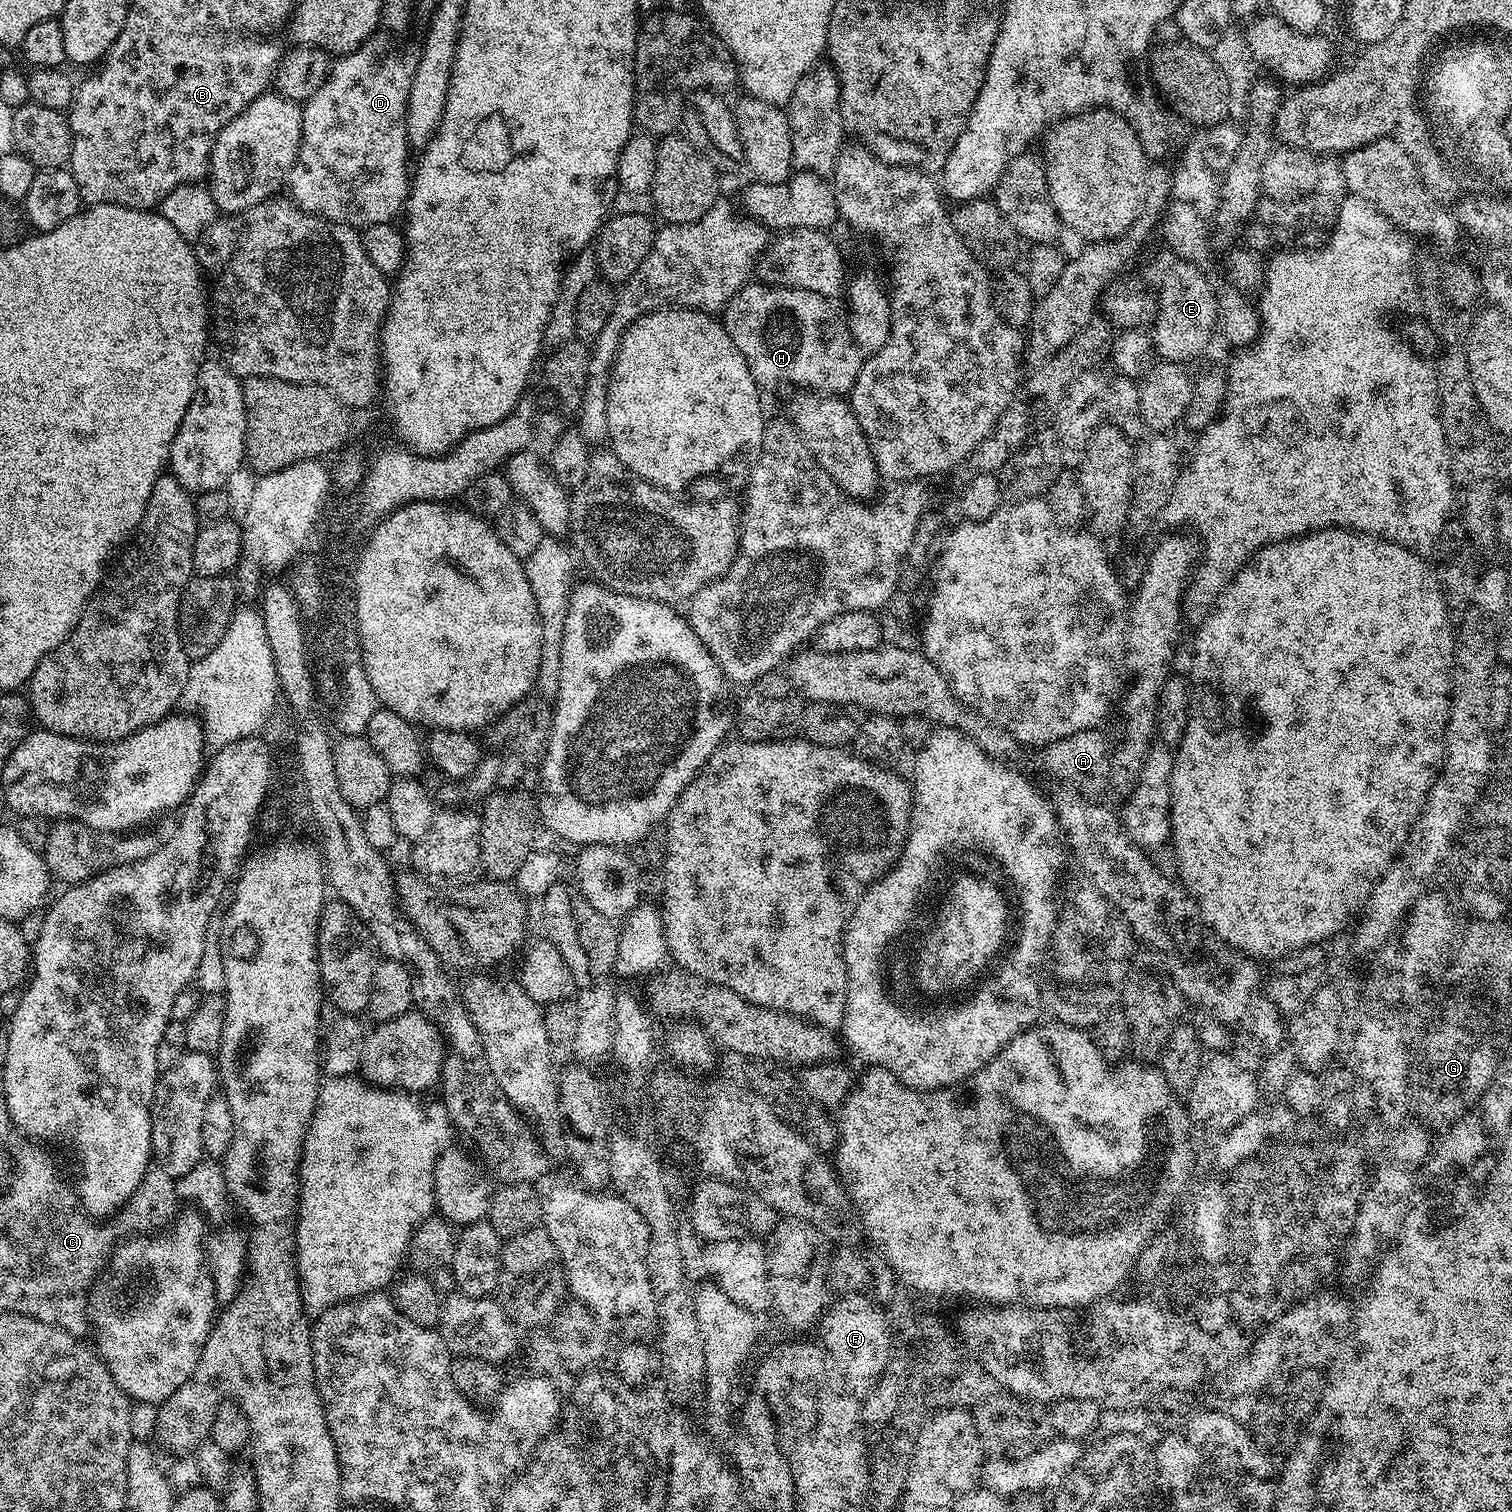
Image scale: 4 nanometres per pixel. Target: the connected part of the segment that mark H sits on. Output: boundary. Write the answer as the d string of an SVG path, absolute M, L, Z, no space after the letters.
M750 282L734 296L722 312L722 323L731 341L746 358L757 387L767 390L790 386L807 391L844 396L851 393L864 361L862 350L849 331L847 321L836 312L827 297L813 291L788 287L770 287Z

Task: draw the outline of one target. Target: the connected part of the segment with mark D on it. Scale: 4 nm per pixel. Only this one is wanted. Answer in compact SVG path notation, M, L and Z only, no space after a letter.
M383 34L372 36L362 46L358 46L358 50L343 53L339 58L333 59L332 69L326 78L326 82L322 82L322 86L318 86L314 95L309 100L303 101L302 104L304 110L302 114L302 142L298 150L298 158L292 169L288 171L286 181L287 195L298 207L304 209L305 212L313 212L315 216L321 216L324 220L333 220L335 224L349 224L357 230L363 230L375 224L393 223L397 219L395 216L399 212L401 215L405 211L410 187L410 160L408 164L410 145L406 134L406 106L410 98L413 71L413 61L411 59L408 61L398 49L392 48L391 42Z

